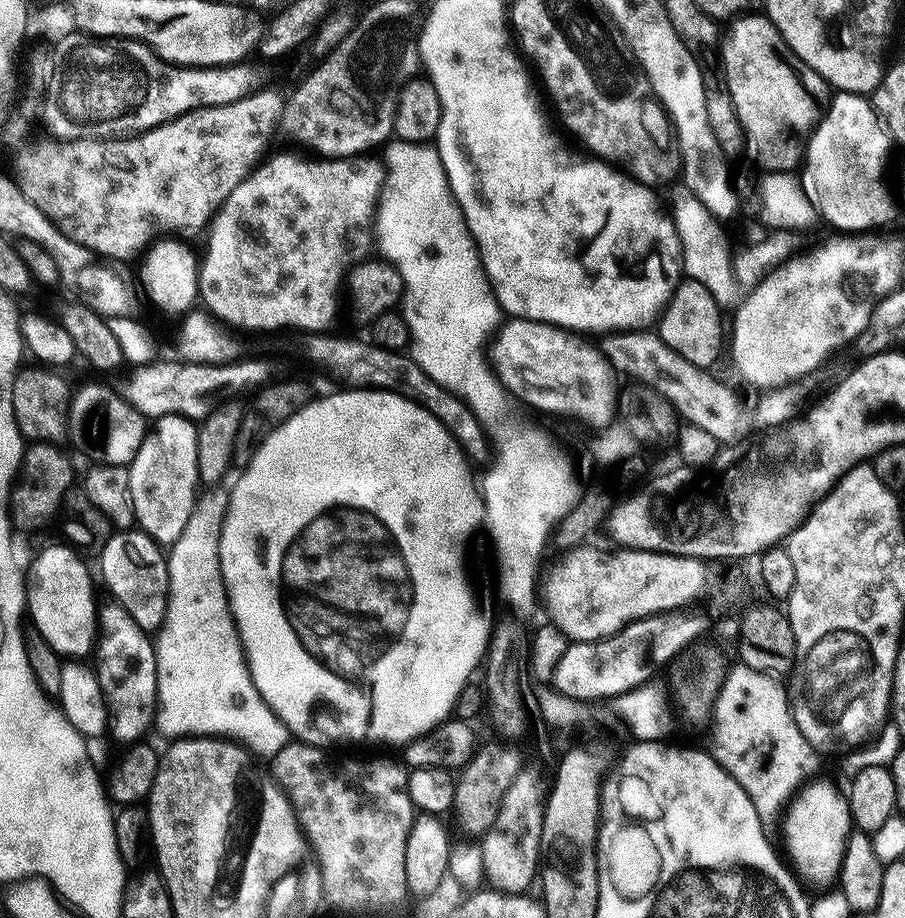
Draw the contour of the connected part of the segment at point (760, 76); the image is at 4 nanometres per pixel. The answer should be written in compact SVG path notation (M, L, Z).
M741 14L727 25L722 36L720 64L724 67L724 80L728 83L726 95L732 101L736 117L744 128L746 152L756 159L756 164L765 173L792 172L801 167L804 149L813 128L820 122L822 109L830 100L830 85L818 75L778 34L767 15Z

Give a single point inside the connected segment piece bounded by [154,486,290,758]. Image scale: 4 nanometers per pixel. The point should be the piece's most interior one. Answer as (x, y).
(205, 688)

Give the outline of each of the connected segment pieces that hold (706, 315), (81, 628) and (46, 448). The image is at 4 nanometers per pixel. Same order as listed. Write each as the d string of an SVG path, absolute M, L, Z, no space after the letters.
M681 279L668 299L668 305L658 317L658 334L670 350L682 354L686 362L694 362L694 366L711 369L712 363L726 348L726 320L723 320L720 304L697 280Z
M52 544L26 568L26 612L32 616L35 635L41 636L61 658L82 658L98 643L98 603L92 585L94 572L72 548Z
M32 442L27 445L26 459L18 477L18 483L12 493L12 502L10 505L10 515L13 525L19 531L21 528L24 532L36 532L39 528L46 527L59 514L60 508L62 512L70 493L73 491L74 485L72 483L75 480L77 483L78 472L76 476L75 470L72 469L71 458L60 447L61 445L56 442Z

